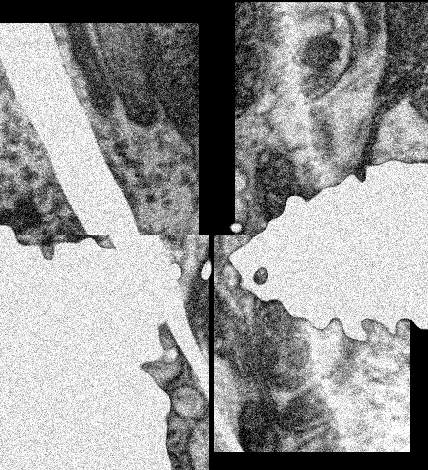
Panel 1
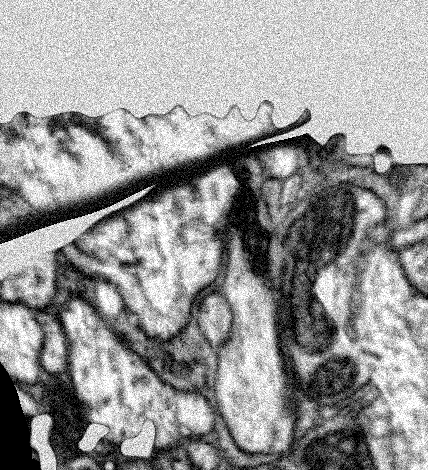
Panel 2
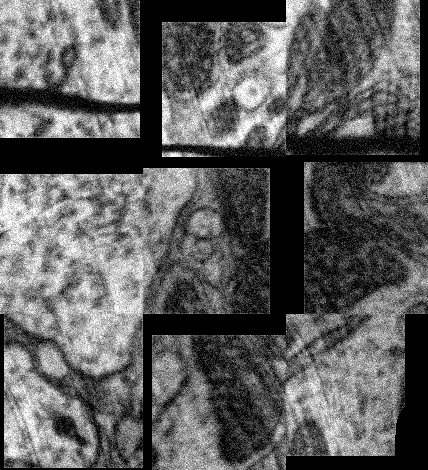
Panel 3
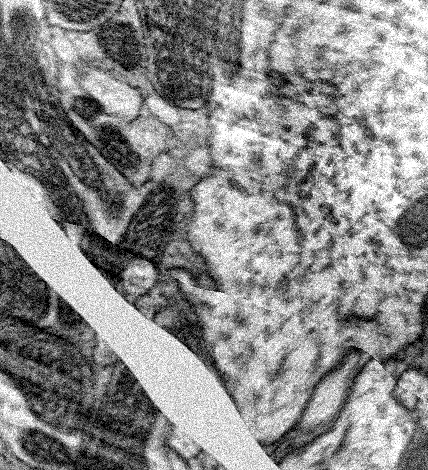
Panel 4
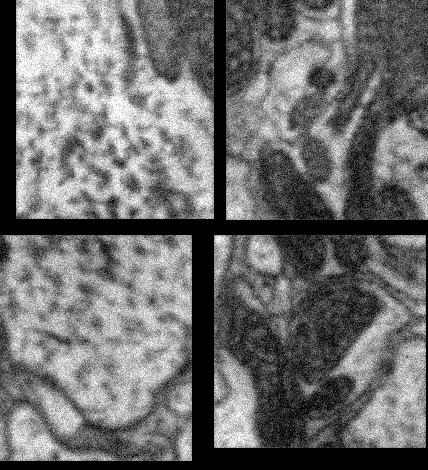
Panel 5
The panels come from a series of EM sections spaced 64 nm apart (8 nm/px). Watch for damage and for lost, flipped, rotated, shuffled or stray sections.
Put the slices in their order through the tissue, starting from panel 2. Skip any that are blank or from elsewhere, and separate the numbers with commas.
2, 1, 5, 4, 3

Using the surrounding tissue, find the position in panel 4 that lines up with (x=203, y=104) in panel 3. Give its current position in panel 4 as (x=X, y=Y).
(x=174, y=111)

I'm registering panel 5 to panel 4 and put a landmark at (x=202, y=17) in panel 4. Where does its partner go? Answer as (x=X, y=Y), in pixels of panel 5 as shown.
(x=186, y=8)

